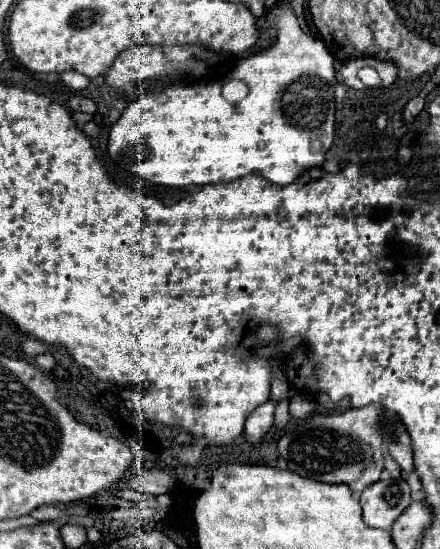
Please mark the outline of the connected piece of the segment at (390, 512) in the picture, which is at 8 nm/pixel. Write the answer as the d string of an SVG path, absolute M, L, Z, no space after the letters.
M399 478L379 480L361 492L363 520L371 528L391 530L391 524L409 504L409 486Z

